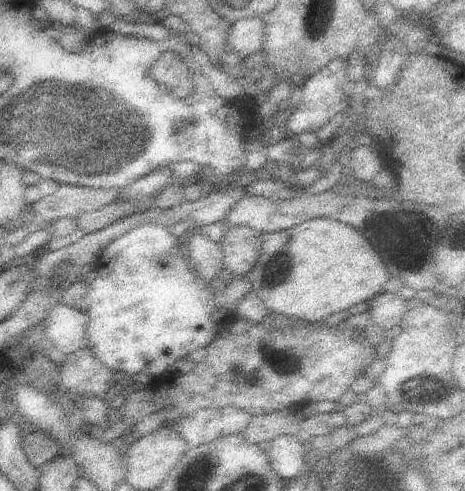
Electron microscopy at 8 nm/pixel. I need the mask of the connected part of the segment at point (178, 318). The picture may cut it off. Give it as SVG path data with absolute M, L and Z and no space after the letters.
M144 222L112 240L98 256L94 270L98 276L88 285L85 297L87 348L112 372L162 376L178 358L188 356L196 348L206 348L214 340L219 326L211 318L221 303L220 297L192 270L177 235L162 224Z

